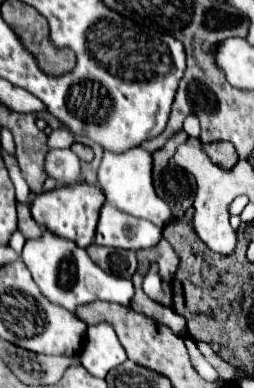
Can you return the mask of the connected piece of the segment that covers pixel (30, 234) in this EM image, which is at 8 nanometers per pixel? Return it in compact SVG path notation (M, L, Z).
M31 193L29 195L29 203L19 203L17 201L17 219L19 219L19 231L23 233L23 237L25 239L39 239L41 235L43 235L43 231L41 231L41 227L33 221L33 217L31 217L31 213L29 213L29 209L31 209L31 203L33 203L33 199L35 199L35 193Z

